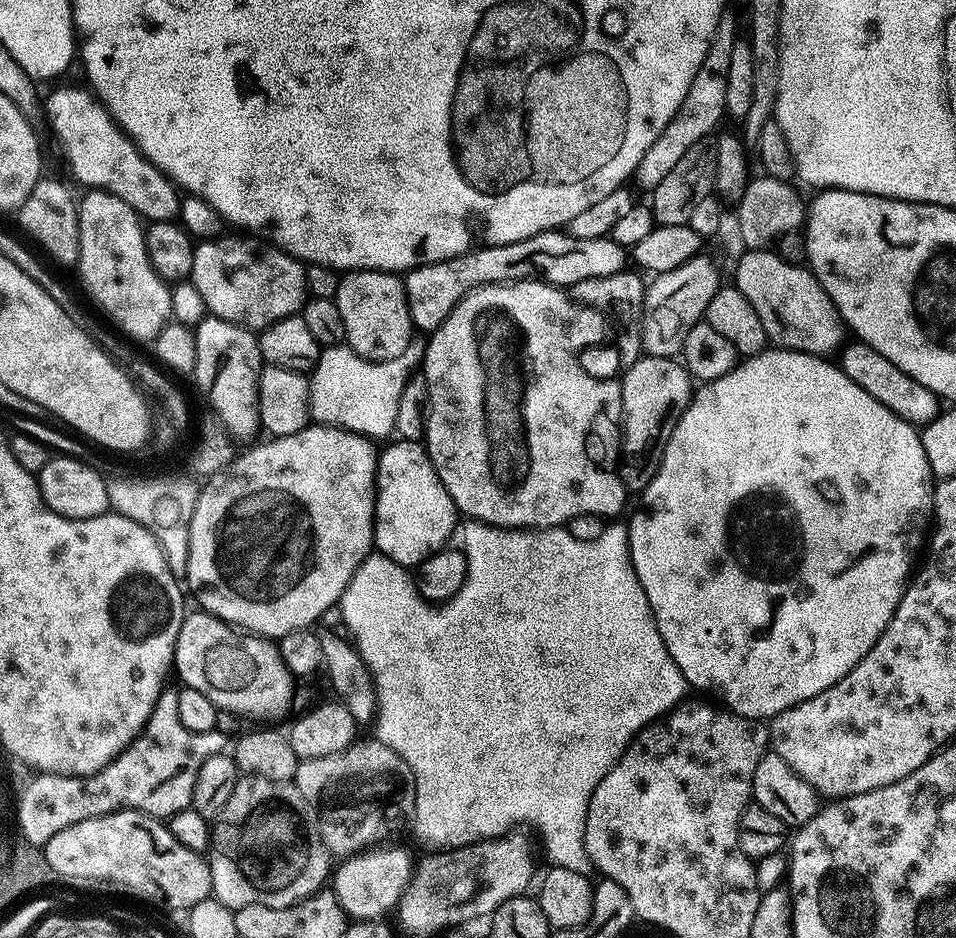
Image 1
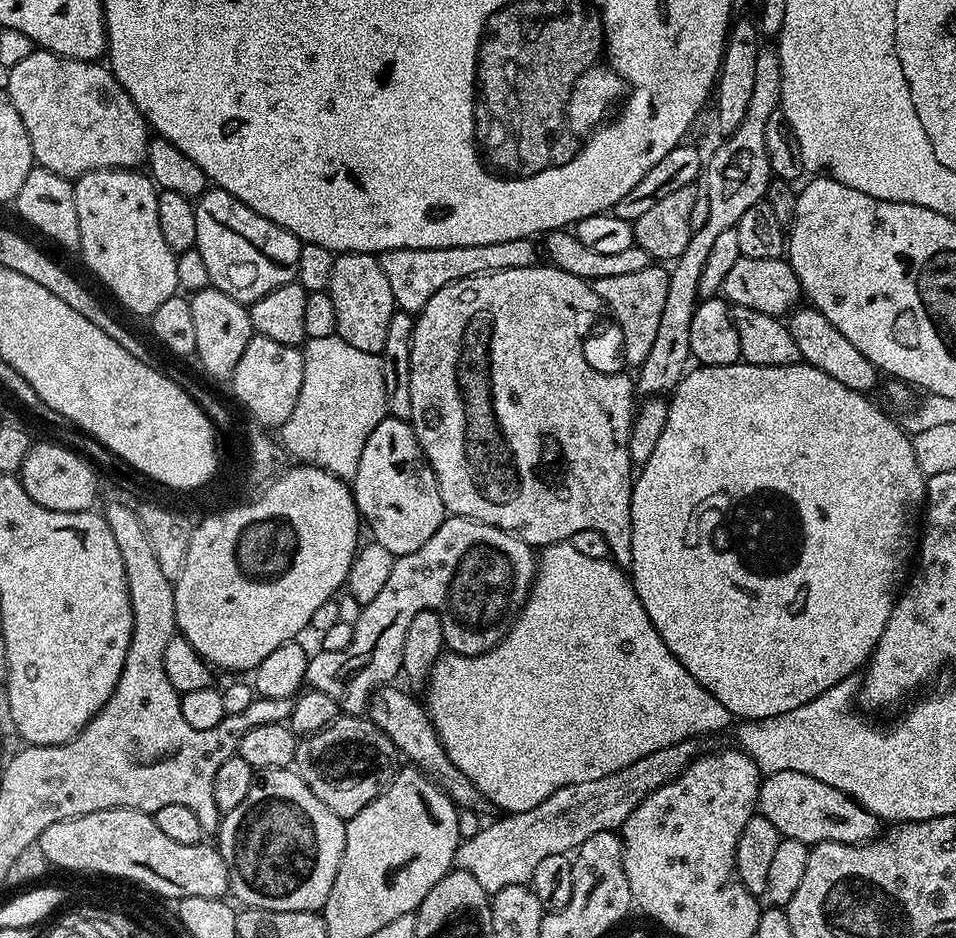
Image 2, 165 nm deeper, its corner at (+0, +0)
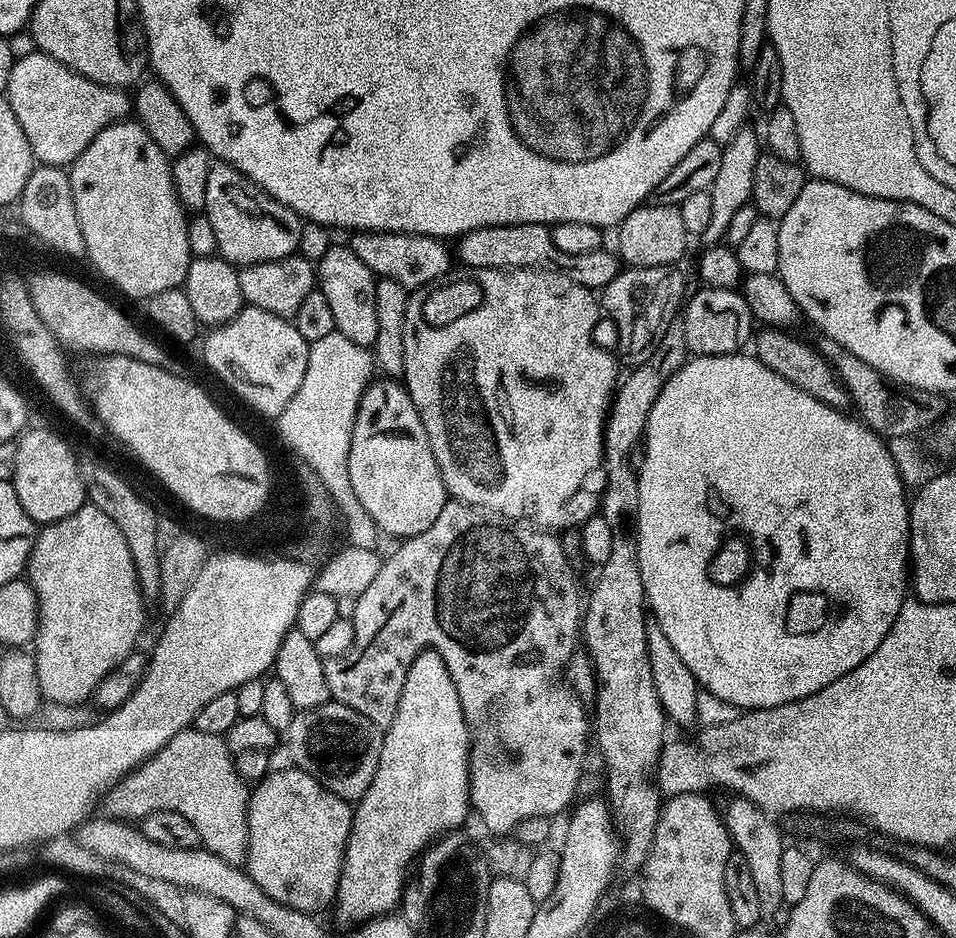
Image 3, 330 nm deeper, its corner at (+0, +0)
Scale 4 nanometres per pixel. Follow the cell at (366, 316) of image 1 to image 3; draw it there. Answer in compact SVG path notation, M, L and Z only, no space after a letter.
M332 246L318 261L316 279L318 290L326 294L330 310L334 314L336 331L350 338L350 342L371 349L378 338L378 313L374 306L374 290L378 278L370 270L370 266L358 259L358 254L354 254L351 246Z

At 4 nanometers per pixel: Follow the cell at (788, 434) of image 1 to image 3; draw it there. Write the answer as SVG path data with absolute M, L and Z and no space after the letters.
M737 354L735 356L696 356L695 358L689 359L688 363L682 365L682 367L668 379L666 386L662 386L662 390L654 402L654 410L650 410L650 418L648 419L648 425L644 431L644 438L642 441L644 461L642 461L641 464L639 461L638 475L636 478L636 481L638 482L636 541L638 542L638 566L642 570L644 598L647 607L650 609L651 619L658 622L663 633L666 634L671 645L674 646L675 653L682 658L682 661L686 662L687 669L690 670L697 680L699 687L705 692L722 698L722 702L730 702L742 710L773 708L774 706L782 706L786 702L798 702L810 694L818 694L818 690L830 686L830 682L838 682L838 678L842 678L842 674L850 674L850 670L854 670L859 664L866 662L866 658L870 658L870 654L874 654L874 650L878 650L882 638L886 638L890 626L894 626L894 622L898 618L898 610L902 610L904 601L909 595L909 493L906 491L902 478L894 466L894 458L890 458L890 450L888 449L885 437L879 436L877 432L873 432L863 420L857 418L855 415L852 415L852 417L847 416L848 414L847 411L839 408L831 408L826 402L822 402L818 398L806 394L806 390L798 390L798 386L786 382L786 378L782 378L782 374L774 374L774 370L767 368L764 363L757 360L755 355L752 354Z

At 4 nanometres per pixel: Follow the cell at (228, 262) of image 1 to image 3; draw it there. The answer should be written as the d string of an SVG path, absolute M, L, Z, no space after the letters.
M216 160L210 166L210 178L206 178L206 206L203 215L210 218L217 253L233 266L274 262L287 256L297 255L299 235L302 234L303 228L300 215L294 210L290 210L290 206L286 206L275 200L270 194L266 194L250 178L246 178L246 174L242 174L225 160Z

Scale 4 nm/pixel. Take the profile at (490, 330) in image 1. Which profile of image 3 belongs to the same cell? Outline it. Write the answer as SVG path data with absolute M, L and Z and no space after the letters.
M464 268L461 273L455 272L442 280L415 289L408 297L404 315L406 366L402 383L418 410L418 418L422 418L422 426L426 430L430 450L438 462L444 488L451 499L483 508L486 512L495 512L505 520L531 522L541 530L575 529L586 523L591 516L597 515L600 506L600 492L592 492L592 475L595 472L597 475L604 466L604 421L608 418L614 394L608 388L548 388L544 380L532 380L532 376L552 377L552 372L568 376L572 368L580 368L580 372L584 372L584 368L596 360L596 349L599 346L594 342L592 331L602 317L597 293L562 274L541 272L539 268Z

